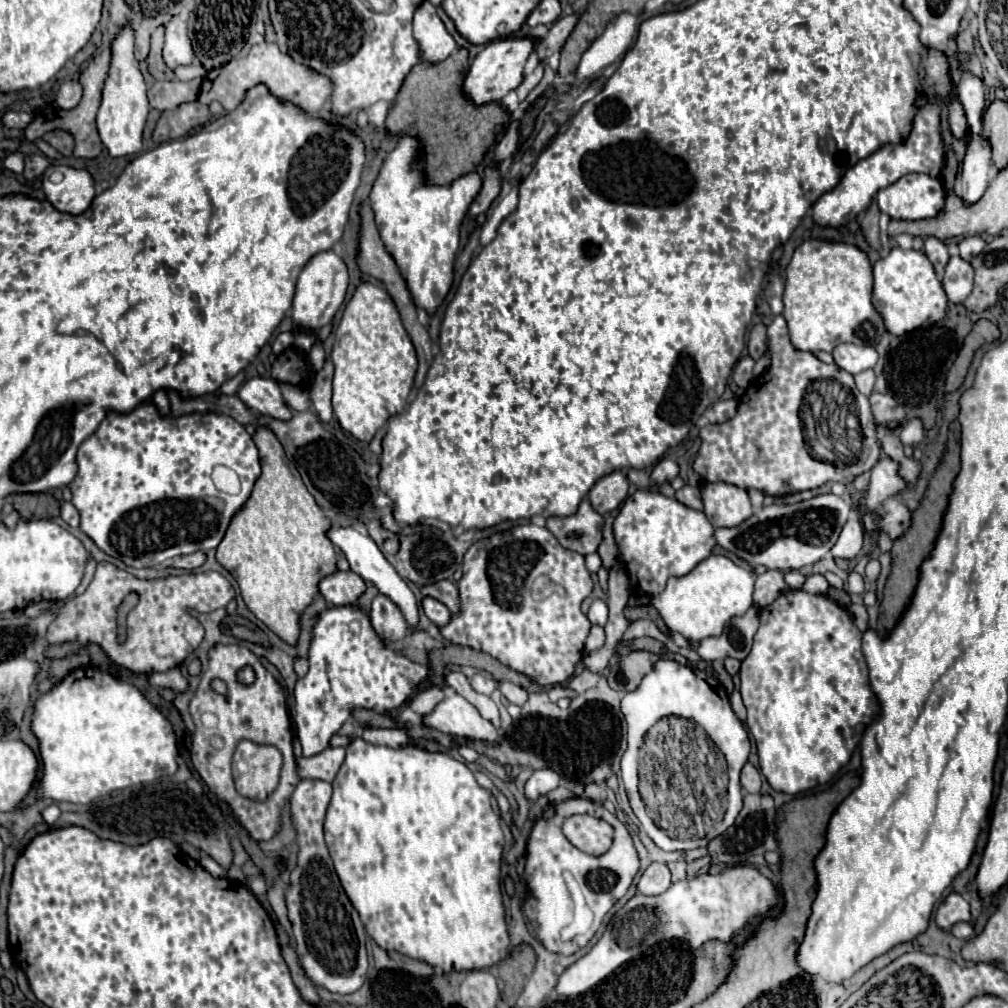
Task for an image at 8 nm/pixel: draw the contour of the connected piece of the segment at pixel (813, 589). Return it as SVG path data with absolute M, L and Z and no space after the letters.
M806 575L804 585L800 589L808 591L808 593L820 593L820 595L824 595L828 591L828 581L822 575Z

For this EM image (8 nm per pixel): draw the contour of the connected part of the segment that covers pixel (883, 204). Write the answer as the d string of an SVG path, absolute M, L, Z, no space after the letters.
M908 173L888 187L880 189L876 199L882 213L892 219L928 219L934 217L944 203L946 191L940 179L922 173Z

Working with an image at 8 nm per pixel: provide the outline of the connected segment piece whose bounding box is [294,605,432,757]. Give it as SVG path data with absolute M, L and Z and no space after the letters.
M354 605L330 607L316 615L308 647L308 665L308 673L300 677L294 687L296 735L306 757L326 749L324 735L312 735L312 731L338 731L354 707L364 707L374 713L394 711L402 707L432 673L428 665L414 663L394 651L390 641L374 631L368 613Z

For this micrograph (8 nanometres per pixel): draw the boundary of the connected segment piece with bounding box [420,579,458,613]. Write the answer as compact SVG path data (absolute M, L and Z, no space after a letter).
M444 579L444 581L436 581L436 583L430 583L430 585L422 585L420 587L420 593L422 595L430 595L438 601L442 601L452 613L458 611L458 589L452 581Z

